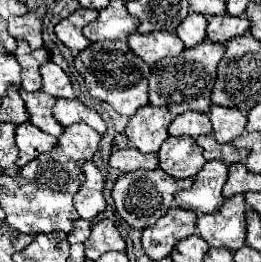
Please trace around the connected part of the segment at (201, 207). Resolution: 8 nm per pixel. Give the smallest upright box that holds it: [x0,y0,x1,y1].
[175,161,227,215]

